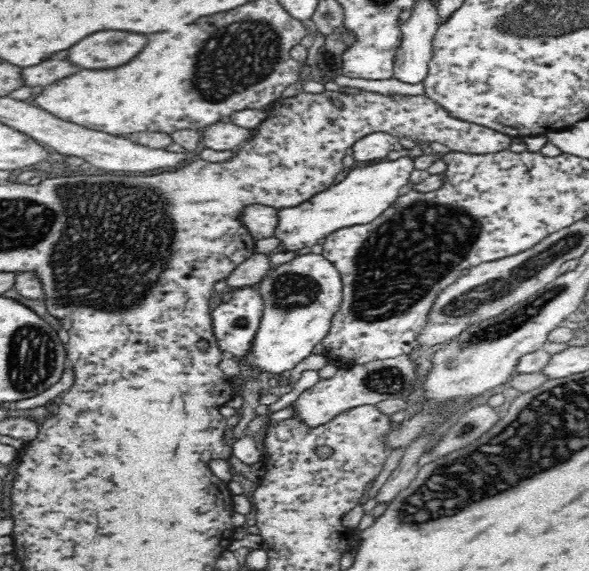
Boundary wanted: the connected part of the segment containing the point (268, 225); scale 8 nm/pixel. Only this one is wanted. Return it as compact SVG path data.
M253 204L244 209L242 221L256 240L273 237L279 223L278 209Z

